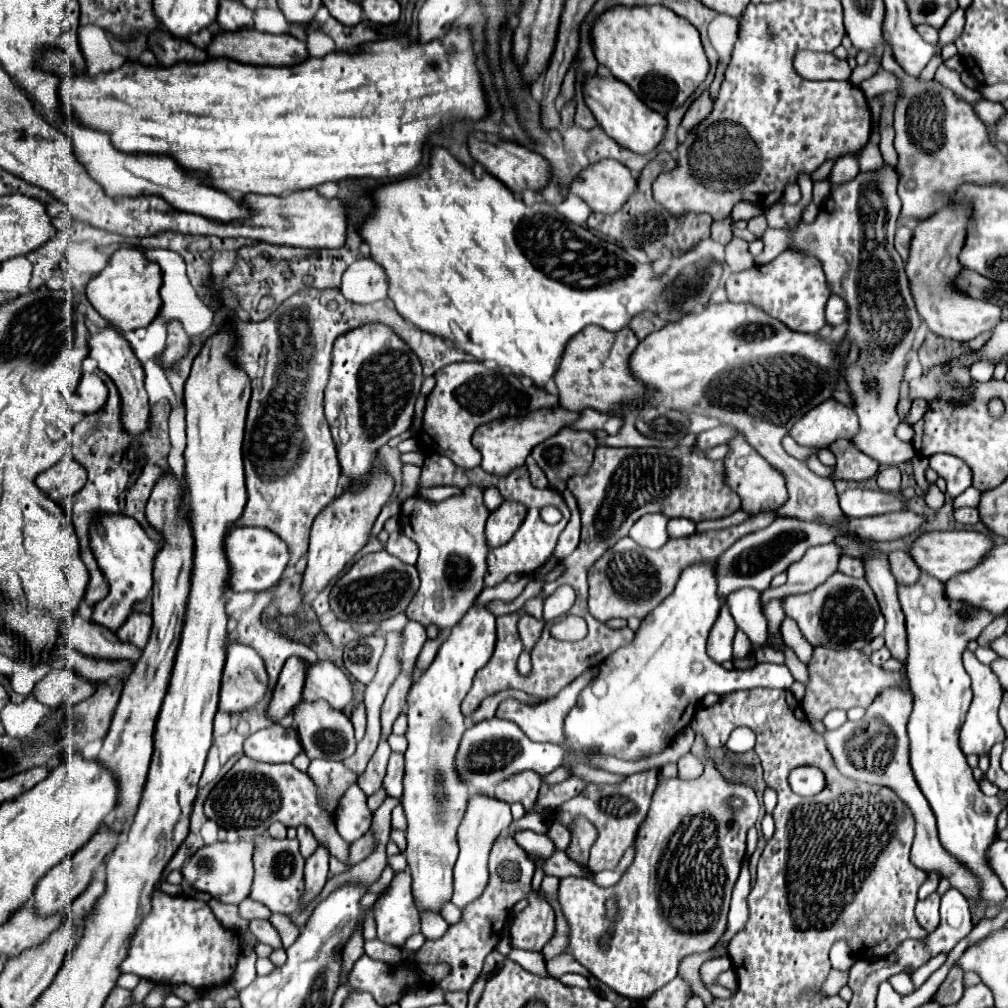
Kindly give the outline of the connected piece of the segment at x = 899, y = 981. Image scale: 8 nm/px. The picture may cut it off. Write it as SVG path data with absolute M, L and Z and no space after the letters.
M896 974L896 976L890 976L888 982L890 982L890 984L896 988L896 992L900 992L900 994L910 994L910 992L914 990L914 984L912 984L912 980L910 980L908 974Z

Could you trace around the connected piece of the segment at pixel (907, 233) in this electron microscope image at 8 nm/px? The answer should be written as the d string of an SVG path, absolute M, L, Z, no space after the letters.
M900 226L898 232L896 232L896 240L894 240L894 246L898 250L898 254L902 258L908 258L908 246L910 246L910 238L912 238L912 230Z

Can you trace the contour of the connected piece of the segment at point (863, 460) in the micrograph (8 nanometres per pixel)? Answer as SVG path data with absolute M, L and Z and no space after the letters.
M836 440L830 450L836 456L832 480L866 480L878 472L878 462L862 454L850 440Z

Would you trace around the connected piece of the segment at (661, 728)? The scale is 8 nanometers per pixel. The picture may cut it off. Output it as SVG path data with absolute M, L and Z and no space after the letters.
M692 564L680 576L674 592L664 598L640 624L632 644L624 644L602 662L598 676L578 694L576 706L566 716L566 744L578 752L602 752L622 760L642 760L662 752L674 736L692 722L696 704L708 692L728 694L732 690L748 688L790 688L794 678L786 666L756 664L748 670L724 670L706 654L706 638L720 612L720 598L716 596L714 564Z

